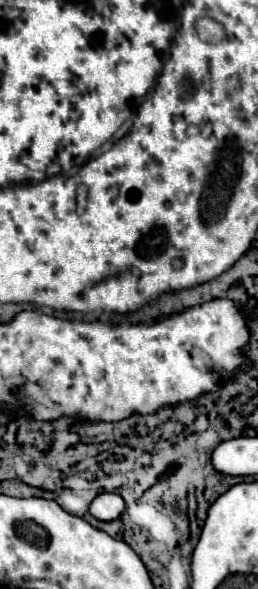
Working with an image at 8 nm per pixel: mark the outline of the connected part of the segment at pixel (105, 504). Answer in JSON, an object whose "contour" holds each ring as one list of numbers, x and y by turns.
{"contour":[[114,492,98,494,90,504,90,514,98,520,108,520,108,522,116,520,124,510,126,510,126,504,124,504,122,496,114,494]]}

